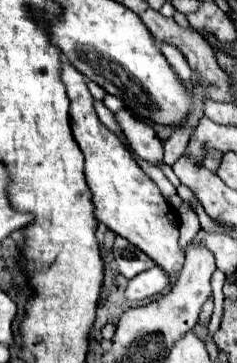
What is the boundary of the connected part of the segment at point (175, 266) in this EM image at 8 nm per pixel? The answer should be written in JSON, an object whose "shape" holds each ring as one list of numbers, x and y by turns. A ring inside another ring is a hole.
{"shape":[[68,61,62,63,62,81,70,99,70,123,72,133,86,157,84,177,92,191,94,215,116,235,122,235,132,245,142,249,164,271,178,275,184,265,184,251,178,239,176,213,162,197,156,183,140,169,134,155,126,149,116,133,100,123,92,107,94,99,86,87,86,77,78,73]]}

